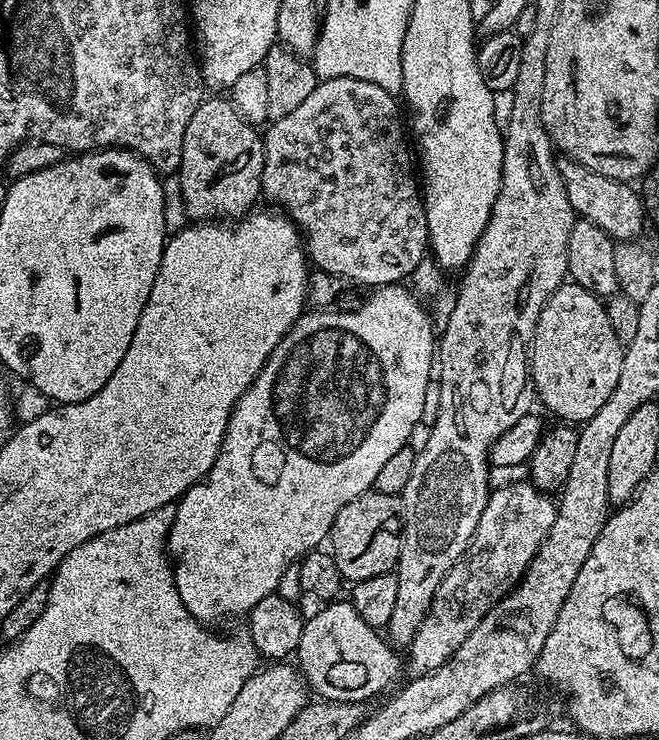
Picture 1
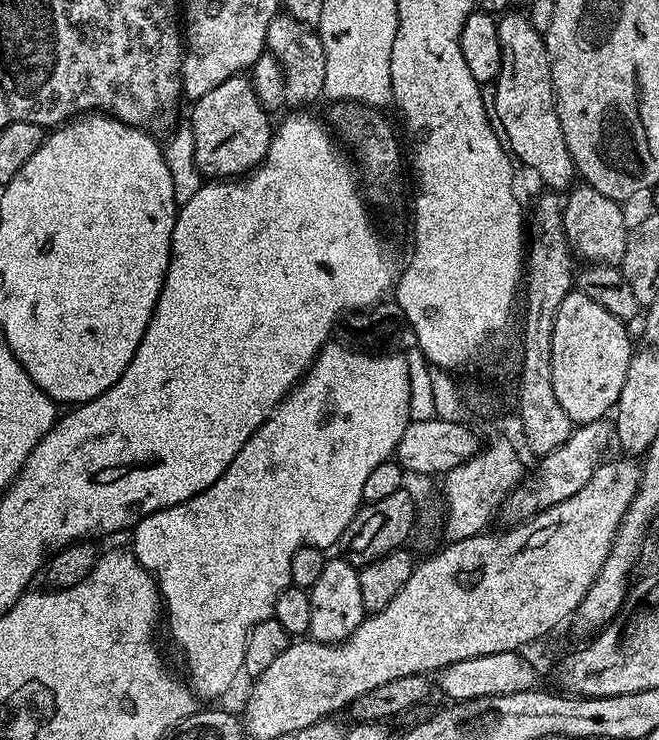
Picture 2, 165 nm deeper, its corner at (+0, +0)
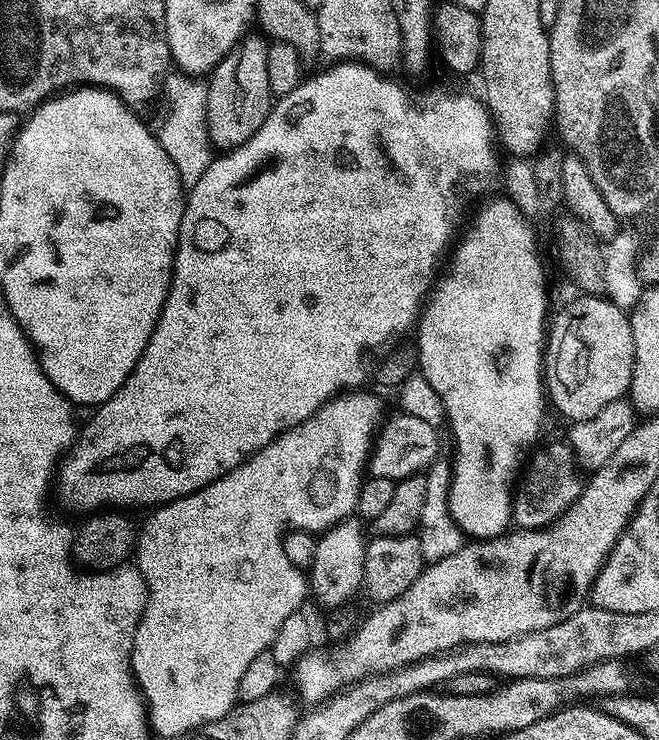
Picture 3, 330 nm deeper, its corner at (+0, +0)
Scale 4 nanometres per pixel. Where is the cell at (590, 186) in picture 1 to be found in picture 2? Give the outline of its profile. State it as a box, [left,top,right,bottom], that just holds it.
[490,11,578,190]

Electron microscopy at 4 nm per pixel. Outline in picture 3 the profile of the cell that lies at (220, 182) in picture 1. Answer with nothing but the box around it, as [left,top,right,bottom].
[206,35,274,150]

